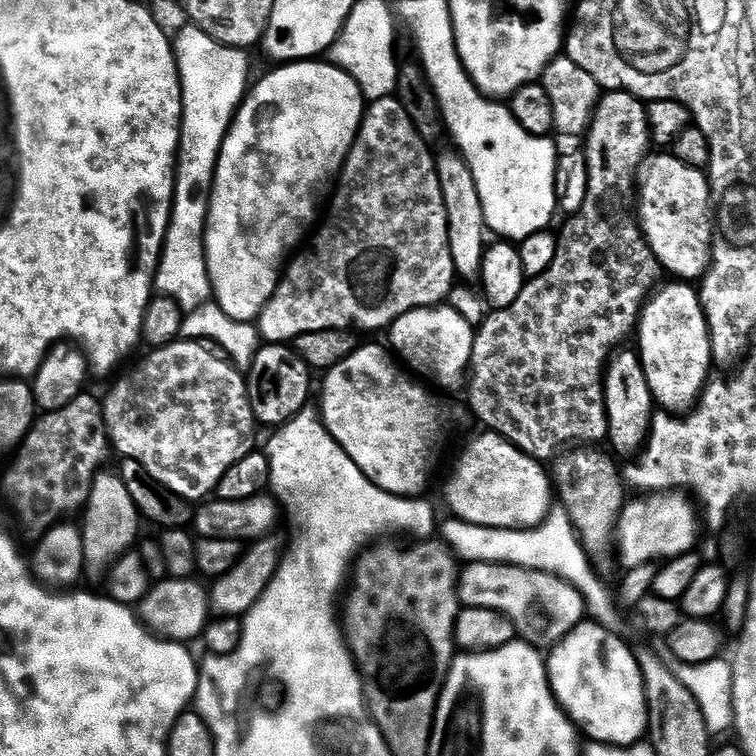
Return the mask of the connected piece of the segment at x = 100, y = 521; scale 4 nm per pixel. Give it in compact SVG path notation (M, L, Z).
M101 470L96 473L90 498L82 509L82 546L84 547L84 562L89 573L103 573L124 556L137 543L136 535L140 532L142 515L136 508L134 498L127 490L119 471Z

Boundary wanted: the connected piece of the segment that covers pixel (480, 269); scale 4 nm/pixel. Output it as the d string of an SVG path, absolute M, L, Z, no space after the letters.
M440 156L436 162L436 169L442 182L442 190L446 198L448 210L448 233L450 234L450 246L452 257L456 263L456 271L459 279L464 282L481 279L486 268L486 243L484 236L488 232L488 224L484 221L482 202L478 198L478 186L474 182L474 174L470 174L468 163L463 156Z

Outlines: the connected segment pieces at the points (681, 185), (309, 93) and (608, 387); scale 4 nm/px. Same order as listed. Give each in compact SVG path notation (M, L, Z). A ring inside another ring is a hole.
M674 154L649 155L640 165L638 173L638 219L644 237L658 258L665 273L673 272L673 277L684 282L696 282L707 272L712 263L712 246L714 243L714 197L708 183L707 175L699 168L686 166Z
M284 62L276 66L273 72L266 73L257 84L255 81L251 85L250 91L245 95L244 103L240 105L240 109L235 115L235 120L232 122L232 127L228 131L228 136L224 140L224 145L221 146L214 183L210 188L207 233L204 238L205 250L208 254L208 274L212 278L215 303L219 304L220 309L232 320L255 321L259 317L261 310L267 306L270 298L276 293L276 288L280 284L282 269L286 264L284 251L287 250L288 244L301 243L300 245L303 245L309 239L314 225L321 219L322 209L325 207L340 173L344 170L344 164L354 146L356 135L360 132L360 124L364 120L366 97L364 91L360 88L360 83L351 74L342 68L336 67L331 62L325 62L325 64L316 63L320 62Z
M620 350L611 357L604 377L604 401L608 411L608 440L620 452L636 454L643 449L652 430L654 401L644 367L635 351Z

